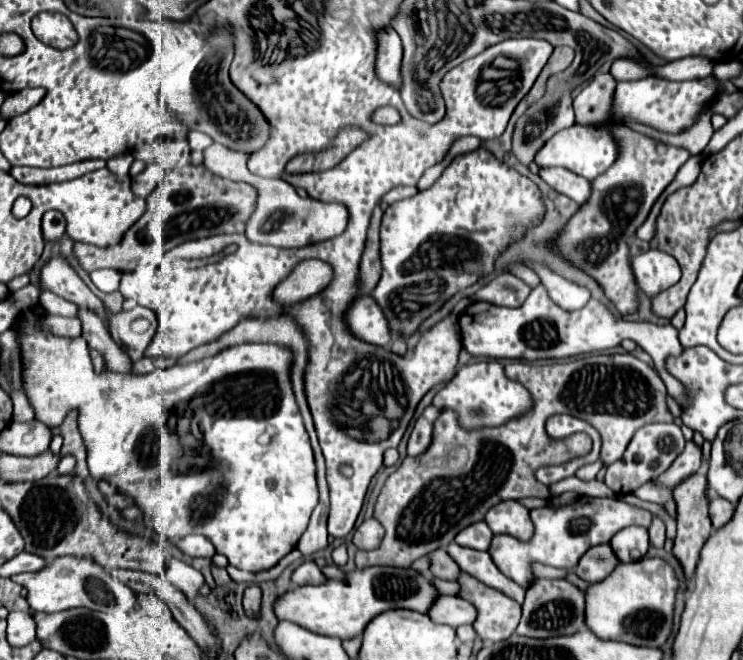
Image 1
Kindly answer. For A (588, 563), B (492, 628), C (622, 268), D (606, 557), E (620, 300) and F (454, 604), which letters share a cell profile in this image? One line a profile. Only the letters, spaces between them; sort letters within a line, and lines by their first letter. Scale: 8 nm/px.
A D
B
C E
F

